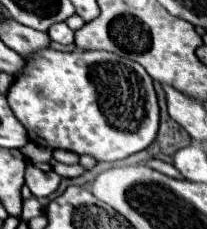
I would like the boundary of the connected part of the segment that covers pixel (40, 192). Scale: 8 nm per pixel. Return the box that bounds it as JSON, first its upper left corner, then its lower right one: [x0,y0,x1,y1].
[26,165,60,197]

